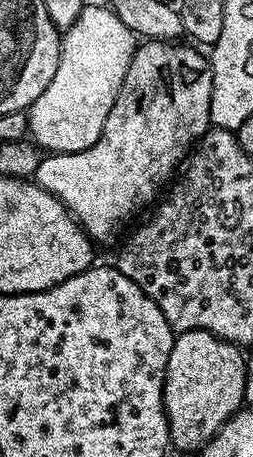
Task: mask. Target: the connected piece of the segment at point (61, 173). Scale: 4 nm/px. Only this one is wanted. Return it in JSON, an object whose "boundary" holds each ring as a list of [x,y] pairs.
{"boundary":[[[161,39],[140,42],[117,93],[117,101],[113,101],[113,109],[109,109],[109,117],[105,117],[105,129],[96,143],[84,151],[47,153],[39,160],[34,182],[56,195],[96,244],[102,245],[106,239],[113,238],[126,219],[133,218],[142,207],[150,208],[160,198],[177,168],[212,126],[213,77],[208,56],[194,51],[199,50],[194,46],[182,47],[181,44]]]}

